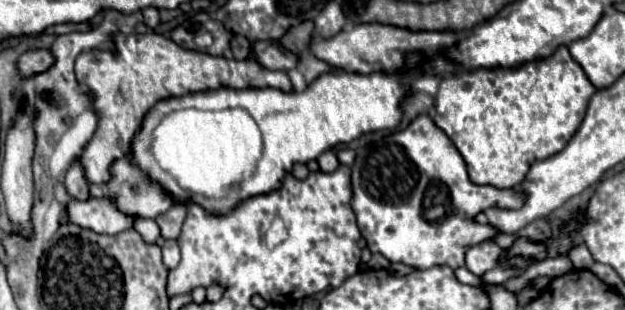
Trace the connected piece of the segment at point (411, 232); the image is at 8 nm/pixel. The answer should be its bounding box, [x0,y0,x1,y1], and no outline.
[351,114,525,270]

